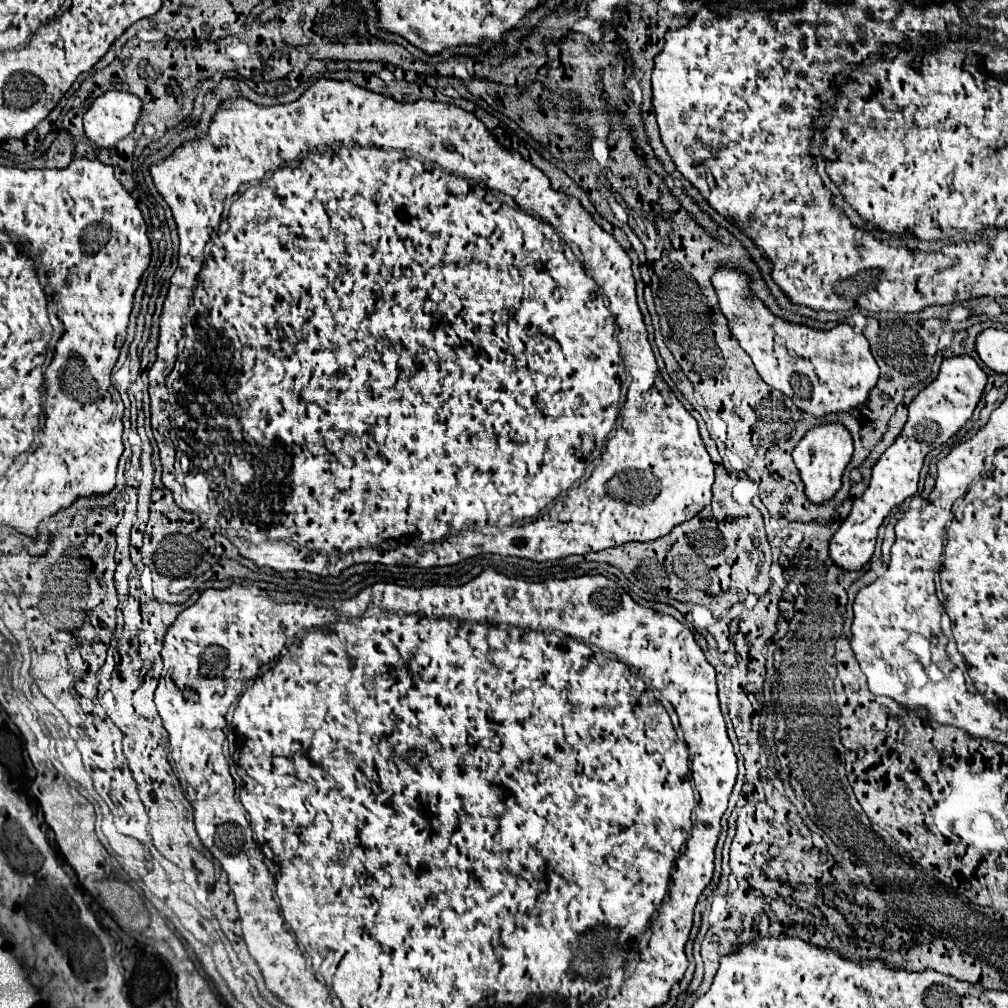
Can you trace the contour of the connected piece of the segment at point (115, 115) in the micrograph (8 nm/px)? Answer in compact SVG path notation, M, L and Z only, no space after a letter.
M110 90L98 96L84 114L86 136L102 148L112 148L128 136L142 112L142 100L130 92Z

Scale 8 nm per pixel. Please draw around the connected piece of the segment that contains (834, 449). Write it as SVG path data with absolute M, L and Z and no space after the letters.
M820 424L812 428L794 448L792 456L800 470L804 482L804 494L812 504L824 504L836 496L842 486L842 474L848 462L852 460L852 436L840 424Z

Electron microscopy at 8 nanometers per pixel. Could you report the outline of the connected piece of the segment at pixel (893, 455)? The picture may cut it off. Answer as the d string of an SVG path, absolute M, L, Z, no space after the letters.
M968 356L944 358L940 374L930 382L908 406L908 422L898 434L896 442L880 456L872 470L872 480L868 490L854 500L850 516L840 524L838 532L830 540L830 560L840 570L862 570L864 564L874 556L876 536L884 516L906 498L916 494L918 476L928 452L936 446L942 446L950 436L954 436L974 414L974 408L986 386L986 372L980 364Z

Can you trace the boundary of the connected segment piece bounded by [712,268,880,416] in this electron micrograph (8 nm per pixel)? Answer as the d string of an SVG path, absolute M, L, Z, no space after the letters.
M718 268L712 284L718 294L720 308L730 322L730 330L740 346L752 358L760 378L788 396L802 412L812 416L838 414L866 404L870 390L878 380L878 364L870 352L868 340L848 324L840 324L828 332L812 330L804 324L790 324L776 318L758 298L750 294L750 280L744 272Z

